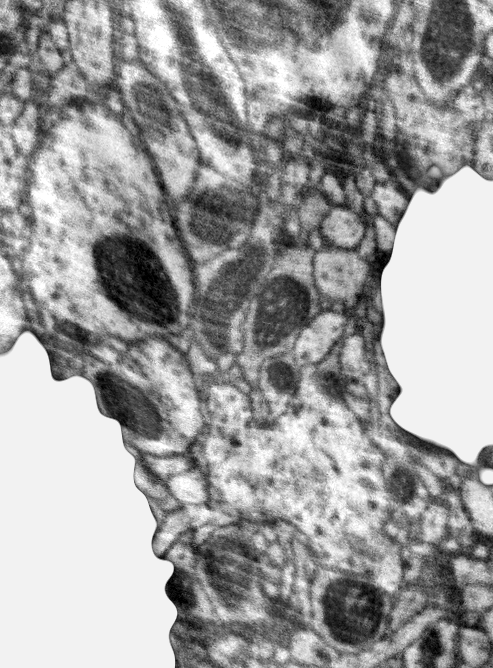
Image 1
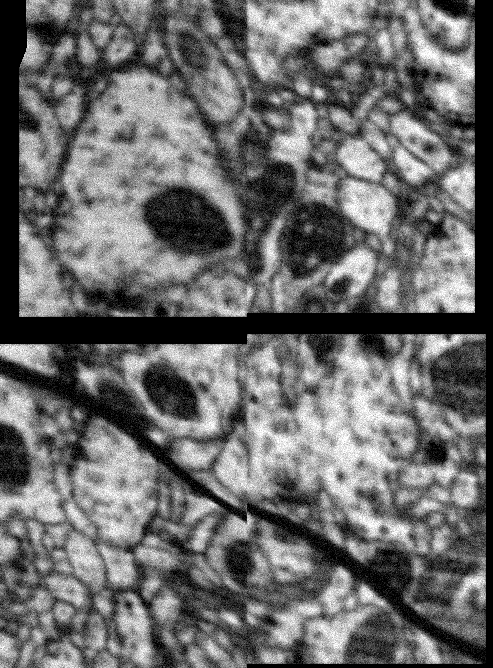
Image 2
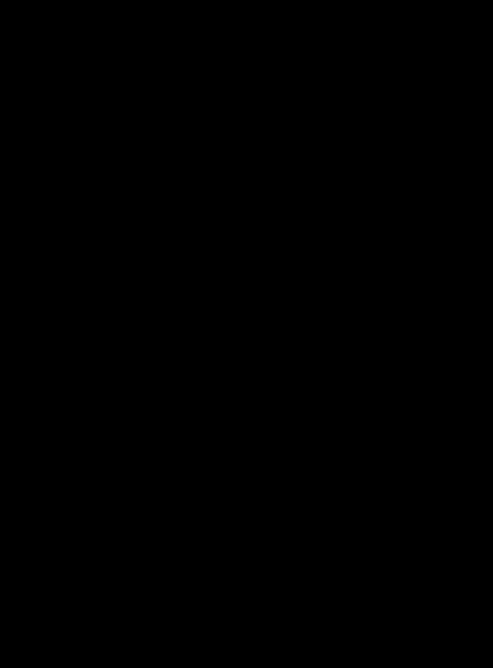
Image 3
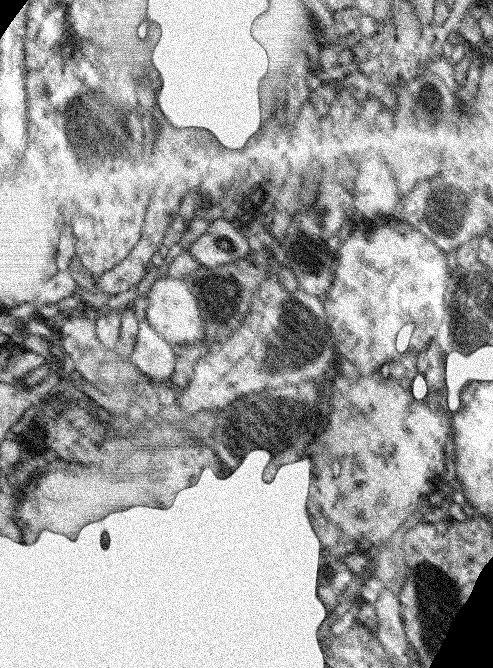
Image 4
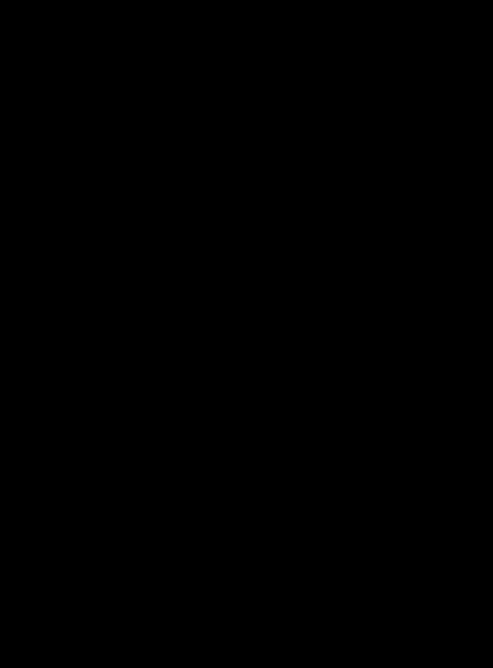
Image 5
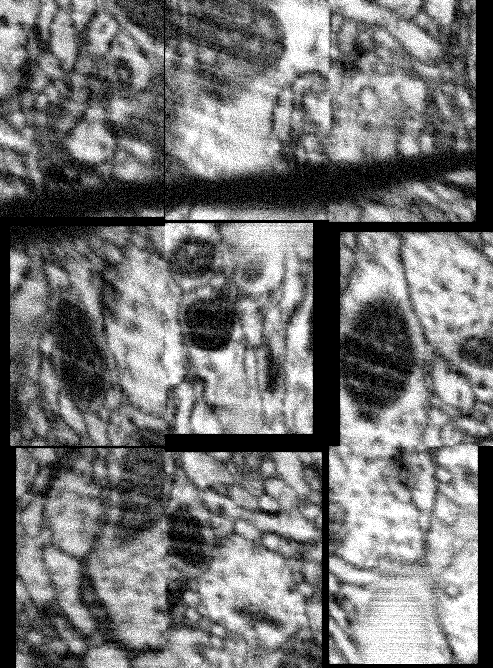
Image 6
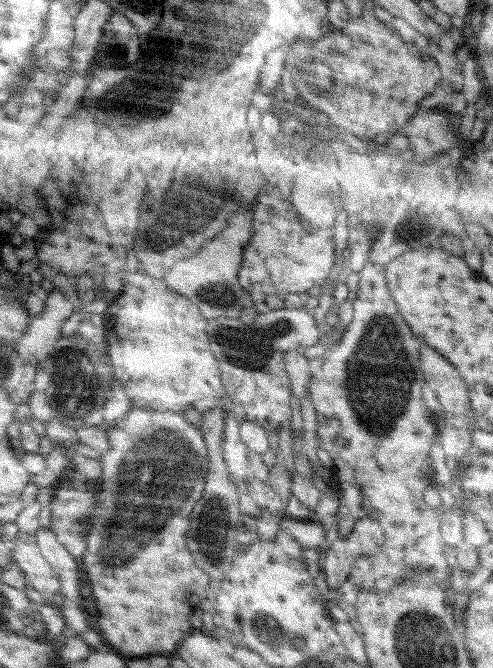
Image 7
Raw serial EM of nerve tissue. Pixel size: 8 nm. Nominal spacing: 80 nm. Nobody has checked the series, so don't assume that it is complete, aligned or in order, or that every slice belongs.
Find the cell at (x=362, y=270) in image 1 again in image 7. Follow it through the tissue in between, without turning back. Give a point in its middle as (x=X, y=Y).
(x=288, y=260)

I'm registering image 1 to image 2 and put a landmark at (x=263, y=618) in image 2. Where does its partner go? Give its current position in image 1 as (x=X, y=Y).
(x=197, y=642)

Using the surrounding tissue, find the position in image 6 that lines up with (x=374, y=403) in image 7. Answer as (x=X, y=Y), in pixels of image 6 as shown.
(x=370, y=394)

